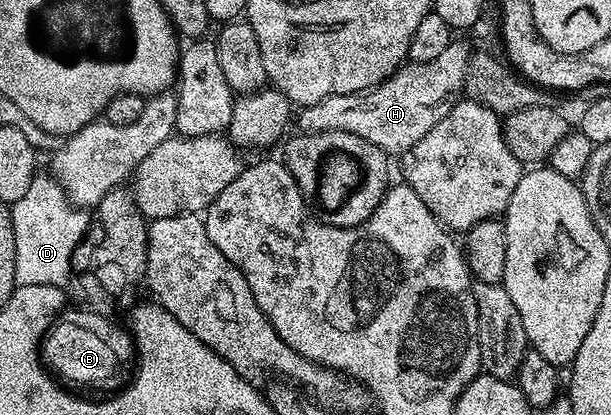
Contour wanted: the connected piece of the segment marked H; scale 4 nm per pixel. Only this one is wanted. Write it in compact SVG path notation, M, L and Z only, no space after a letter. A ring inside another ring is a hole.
M454 41L432 61L406 62L377 87L350 95L323 97L323 101L300 108L300 130L305 133L355 133L355 137L363 137L363 141L379 145L386 155L400 157L415 145L415 141L423 141L423 137L427 137L427 133L431 133L431 129L435 129L435 125L439 125L439 121L443 121L443 117L447 117L462 98L470 54L471 47Z

